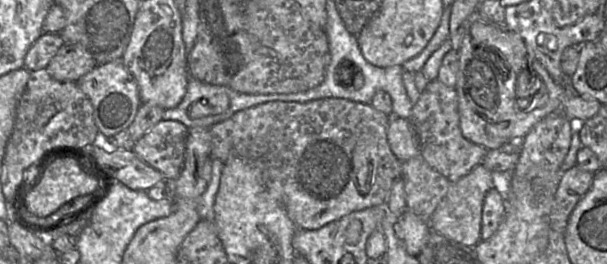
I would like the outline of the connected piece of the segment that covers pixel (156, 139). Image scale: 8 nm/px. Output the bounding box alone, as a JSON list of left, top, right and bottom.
[133,120,189,181]

